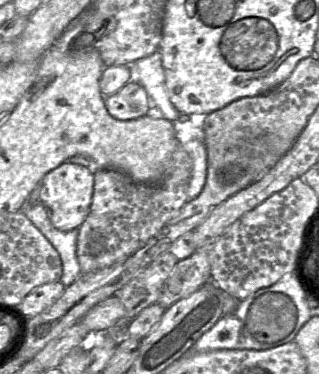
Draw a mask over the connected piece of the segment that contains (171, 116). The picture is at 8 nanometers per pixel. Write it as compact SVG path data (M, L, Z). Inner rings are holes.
M157 50L152 55L136 61L132 67L133 79L145 88L151 104L159 109L162 117L169 121L178 120L181 113L168 98L161 52Z

